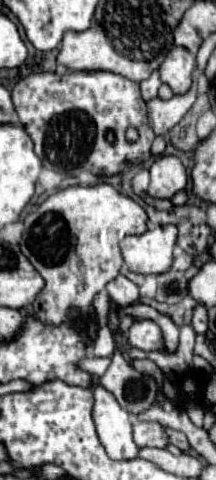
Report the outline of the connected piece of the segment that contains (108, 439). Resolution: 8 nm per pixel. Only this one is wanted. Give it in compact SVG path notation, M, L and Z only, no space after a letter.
M94 387L94 411L92 411L100 443L112 459L134 459L140 447L132 439L130 413L118 405L112 393L104 387Z

